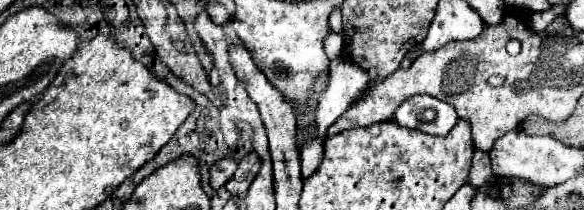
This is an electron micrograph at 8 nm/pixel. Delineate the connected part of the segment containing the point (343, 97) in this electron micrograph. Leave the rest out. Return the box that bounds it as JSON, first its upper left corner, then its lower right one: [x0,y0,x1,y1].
[316,62,368,138]

